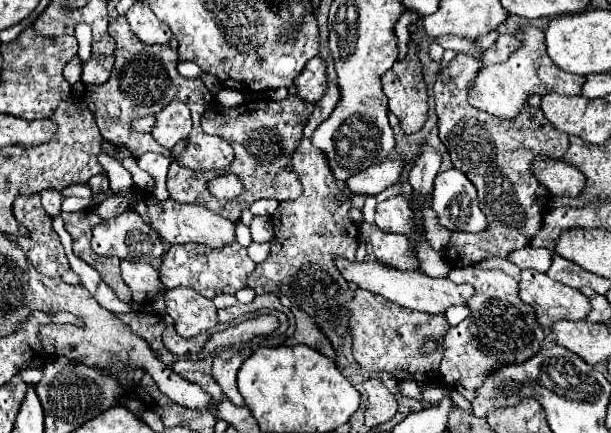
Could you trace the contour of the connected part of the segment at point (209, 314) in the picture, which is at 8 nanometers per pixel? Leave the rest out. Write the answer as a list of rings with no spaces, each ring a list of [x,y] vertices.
[[[177,286],[167,290],[165,310],[175,320],[175,330],[183,338],[191,338],[217,326],[217,308],[213,300],[201,298],[193,288]]]

